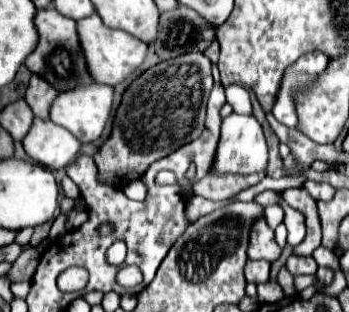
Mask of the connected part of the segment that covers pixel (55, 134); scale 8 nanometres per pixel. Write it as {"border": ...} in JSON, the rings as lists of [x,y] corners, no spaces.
{"border":[[[34,118],[22,146],[34,162],[52,170],[72,164],[80,150],[80,142],[68,130],[42,118]]]}

